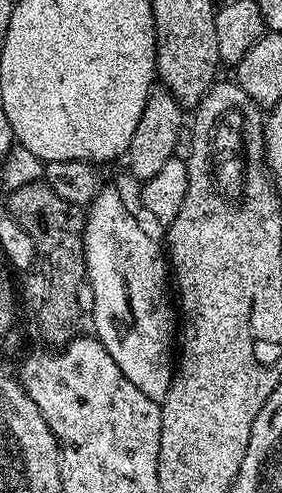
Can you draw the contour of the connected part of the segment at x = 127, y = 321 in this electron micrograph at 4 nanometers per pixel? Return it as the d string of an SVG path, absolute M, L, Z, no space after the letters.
M104 186L99 194L91 200L85 211L83 224L83 248L85 249L85 265L87 266L86 286L91 287L91 303L89 311L96 319L96 331L99 342L105 345L109 357L117 361L117 369L145 397L162 404L171 388L173 374L173 351L171 342L177 339L177 319L171 316L173 299L167 296L169 291L169 263L165 258L164 248L160 240L149 237L137 226L134 214L123 204L123 199L113 188Z

